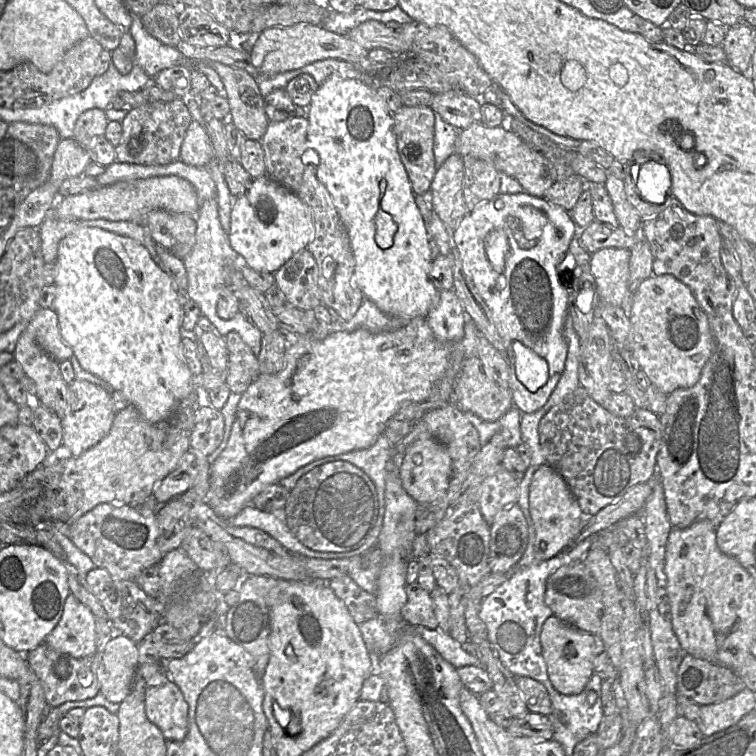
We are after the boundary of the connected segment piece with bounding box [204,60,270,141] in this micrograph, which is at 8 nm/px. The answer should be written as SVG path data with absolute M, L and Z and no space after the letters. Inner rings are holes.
M212 60L204 63L217 72L224 84L234 125L246 139L261 140L270 122L265 114L264 98L256 75Z

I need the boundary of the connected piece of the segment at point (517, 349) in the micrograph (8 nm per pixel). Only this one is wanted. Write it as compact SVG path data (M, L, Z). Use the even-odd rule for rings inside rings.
M525 191L517 194L498 194L490 201L482 201L478 203L472 211L468 212L464 216L457 228L453 230L453 239L462 261L463 269L467 275L471 276L477 292L490 309L497 331L504 343L504 352L501 353L506 356L510 364L509 390L514 406L518 408L521 413L533 413L543 407L555 389L564 370L567 355L567 343L564 339L563 329L565 319L568 314L569 297L568 289L563 282L563 275L562 273L560 275L560 271L558 272L558 264L562 261L562 257L569 250L571 240L578 233L579 228L568 211L561 206L548 202L543 197L533 196ZM493 231L503 231L508 242L508 251L505 258L504 255L502 255L501 258L498 259L499 265L495 267L488 259L485 241L487 236Z

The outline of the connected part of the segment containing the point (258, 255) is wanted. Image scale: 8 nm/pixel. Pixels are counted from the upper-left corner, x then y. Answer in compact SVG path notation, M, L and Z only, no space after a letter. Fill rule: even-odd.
M266 175L254 179L250 189L235 199L230 217L230 245L255 271L274 274L294 255L307 249L313 237L314 222L309 207L294 192L274 183Z

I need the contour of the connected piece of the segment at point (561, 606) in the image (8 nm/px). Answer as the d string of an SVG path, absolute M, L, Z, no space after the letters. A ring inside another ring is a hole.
M583 561L563 565L548 577L544 602L561 621L598 636L603 614L602 591Z

